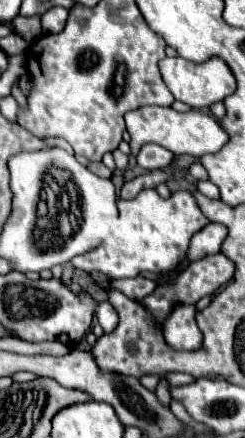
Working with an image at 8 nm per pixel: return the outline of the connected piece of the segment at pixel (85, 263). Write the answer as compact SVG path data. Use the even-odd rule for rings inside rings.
M143 190L133 200L117 200L119 222L113 234L109 234L91 252L75 256L71 262L81 272L99 270L109 278L135 278L141 272L161 274L179 264L189 240L195 232L209 224L199 210L199 204L191 192L173 192L171 198L163 200L157 190Z

